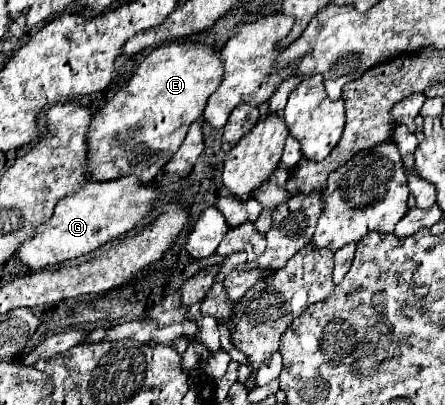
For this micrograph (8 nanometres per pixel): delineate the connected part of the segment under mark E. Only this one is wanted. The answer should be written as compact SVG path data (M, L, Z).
M178 43L154 49L128 83L96 113L90 127L88 169L94 181L138 175L152 181L180 149L190 125L204 113L208 97L218 89L224 63L210 43Z

